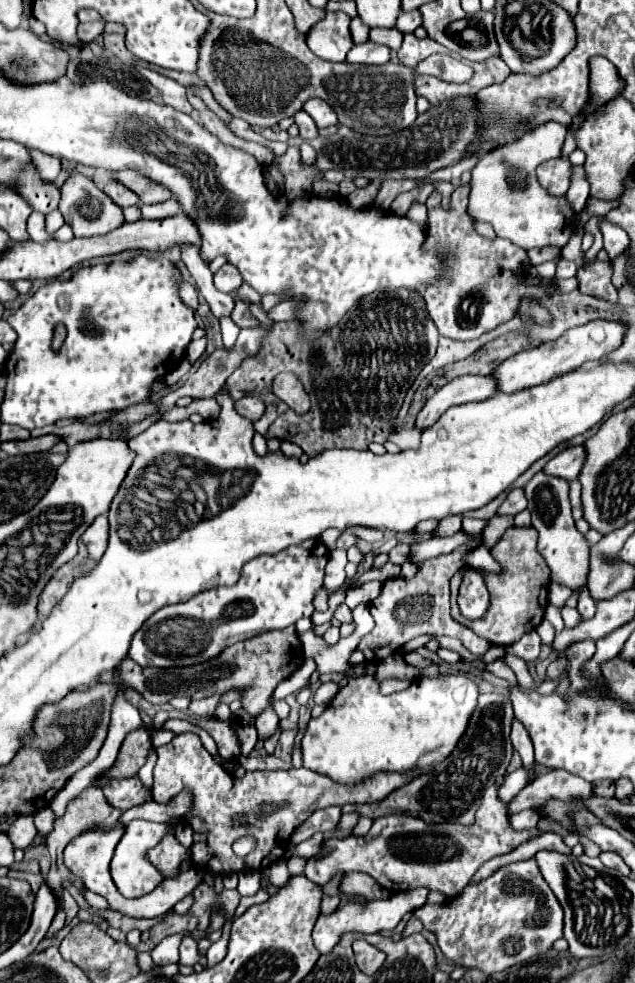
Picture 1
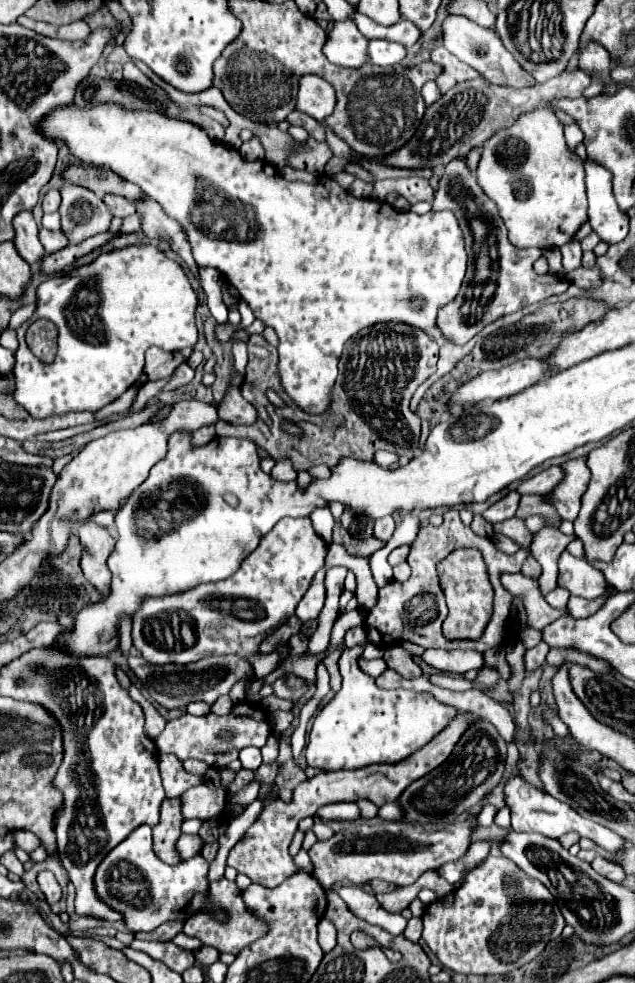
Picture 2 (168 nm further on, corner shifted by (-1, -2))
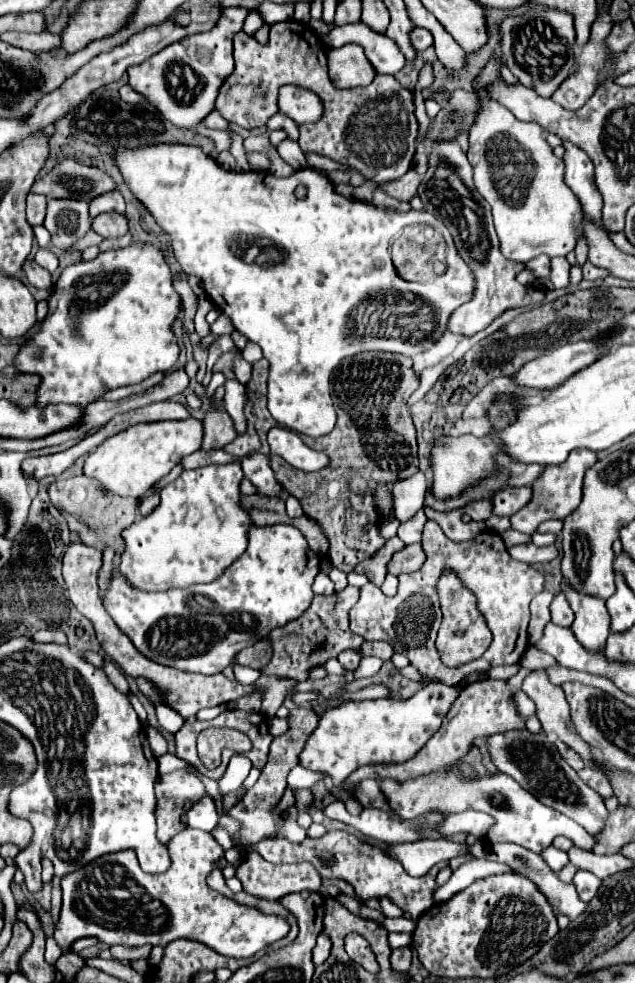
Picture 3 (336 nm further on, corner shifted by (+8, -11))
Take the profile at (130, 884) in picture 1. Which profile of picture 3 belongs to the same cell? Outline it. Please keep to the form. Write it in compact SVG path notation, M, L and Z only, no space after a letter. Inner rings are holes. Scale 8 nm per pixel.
M185 828L167 843L171 866L161 874L147 874L141 870L137 856L133 850L121 850L113 854L105 854L89 862L87 866L69 872L61 878L63 890L63 906L59 922L55 924L55 942L61 946L63 952L69 952L75 940L81 938L97 938L101 944L107 946L167 946L173 940L187 938L197 940L223 956L233 958L251 958L257 952L265 950L267 946L275 944L277 940L289 934L289 922L277 914L265 914L259 908L239 904L215 890L211 890L205 882L211 870L217 868L217 862L223 858L223 848L215 842L209 832Z

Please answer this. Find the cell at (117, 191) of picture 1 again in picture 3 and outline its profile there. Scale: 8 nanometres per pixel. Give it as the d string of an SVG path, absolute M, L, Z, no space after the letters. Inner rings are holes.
M109 212L109 214L99 214L93 220L93 230L103 236L103 238L119 238L125 236L129 226L127 226L127 218L119 212Z

